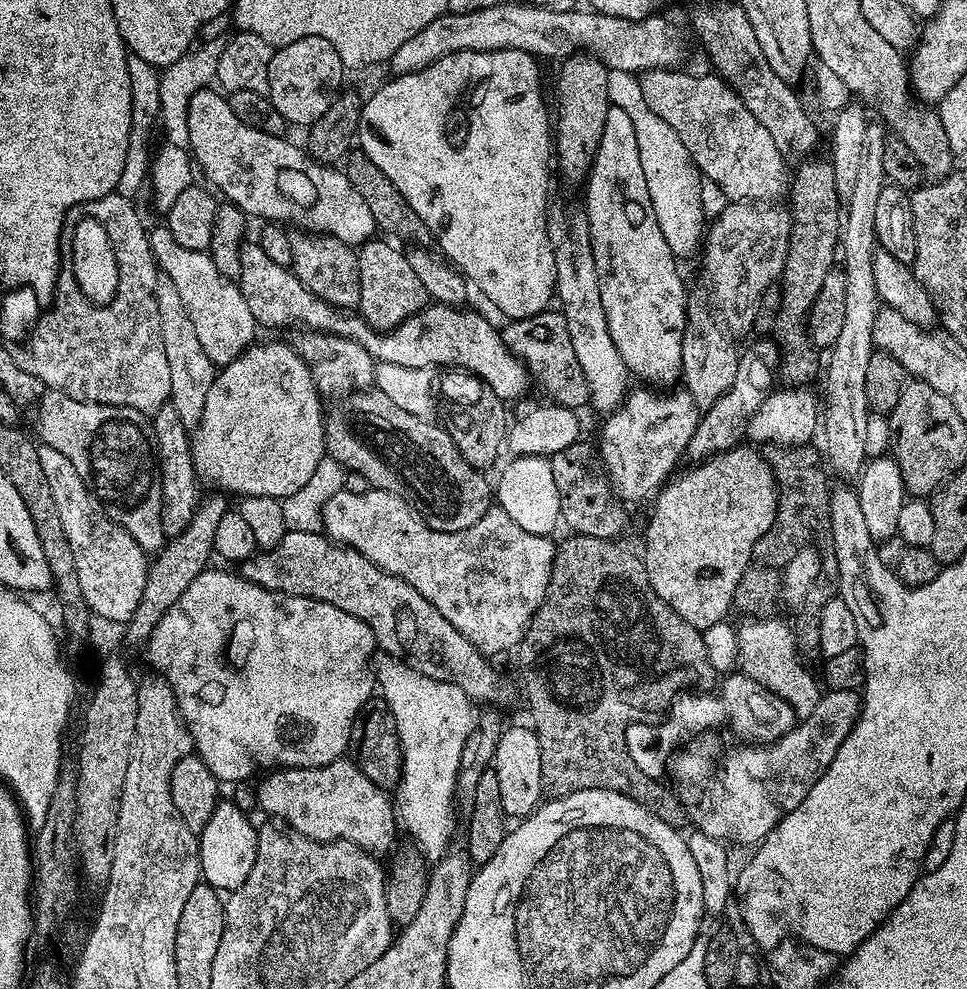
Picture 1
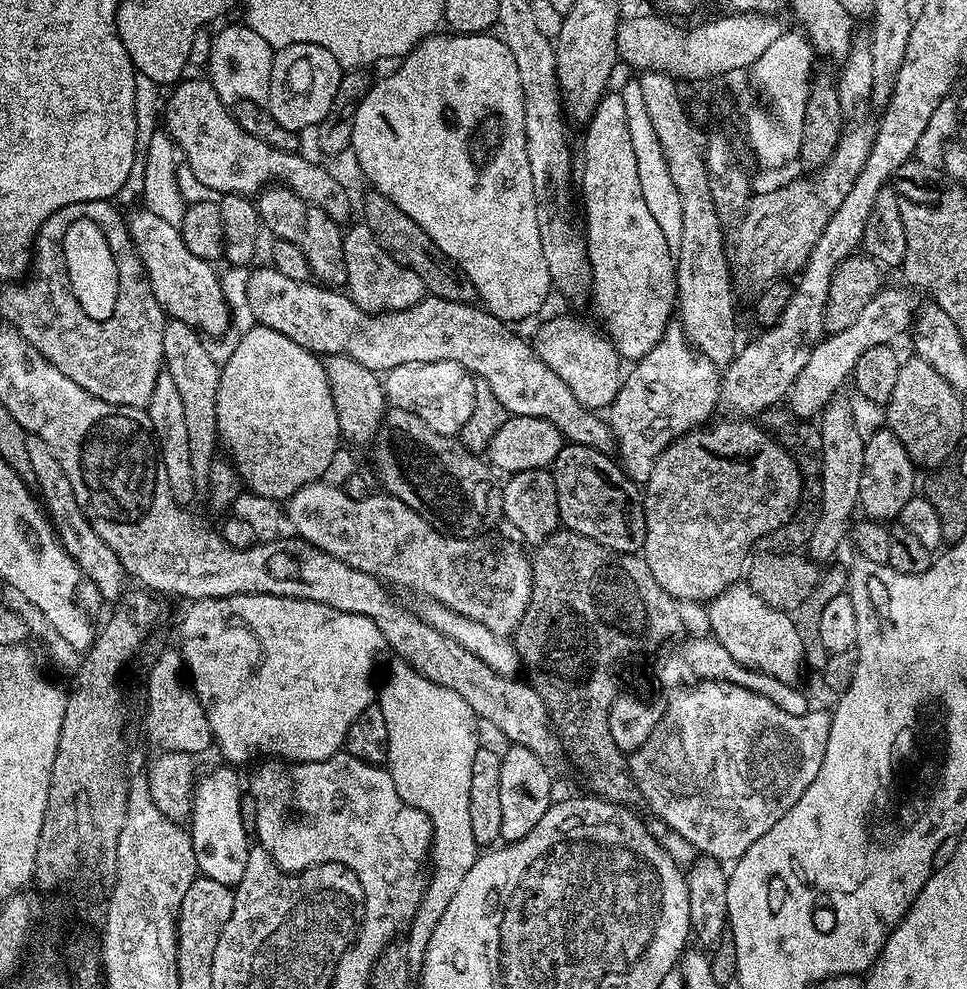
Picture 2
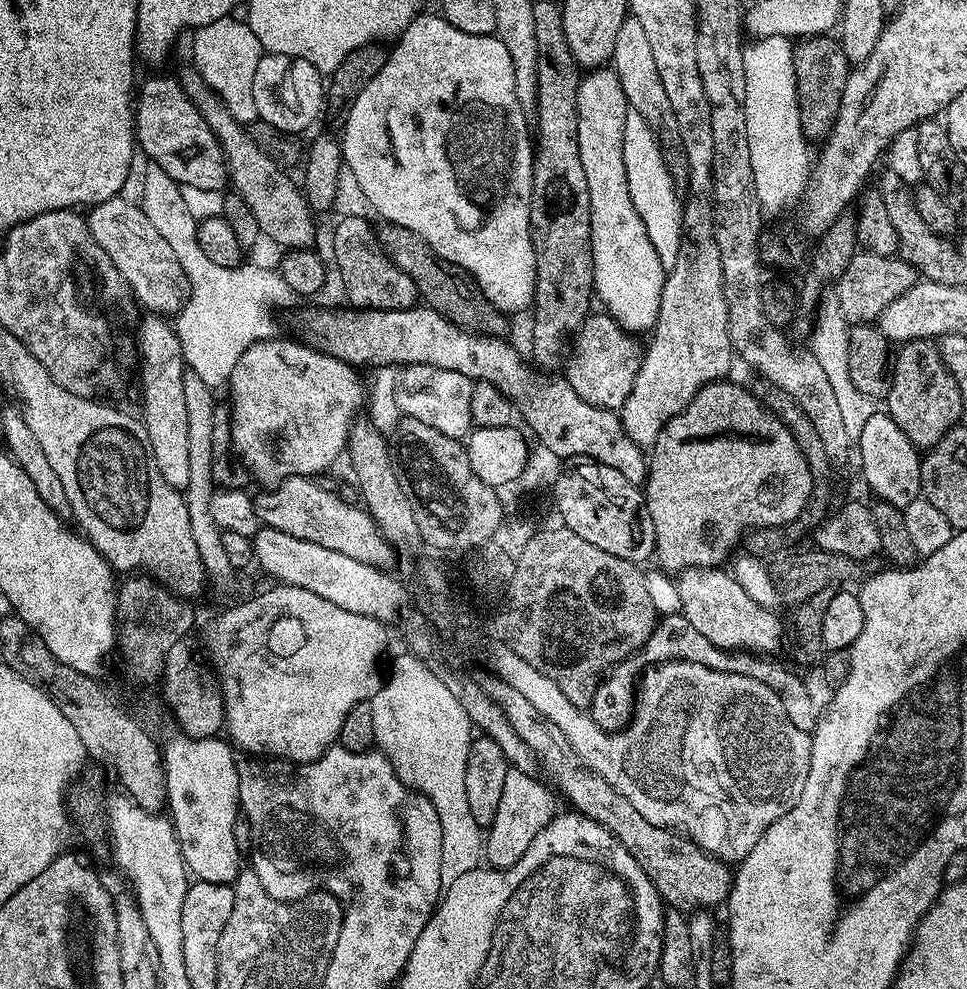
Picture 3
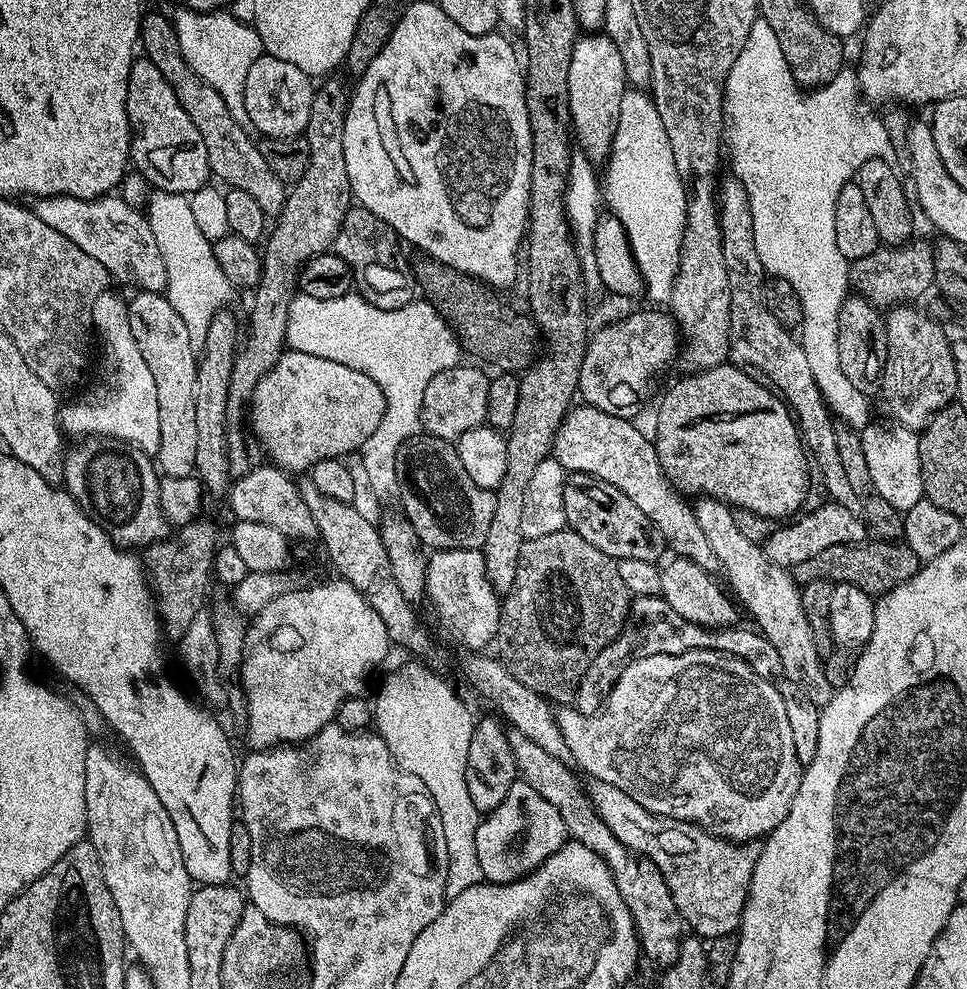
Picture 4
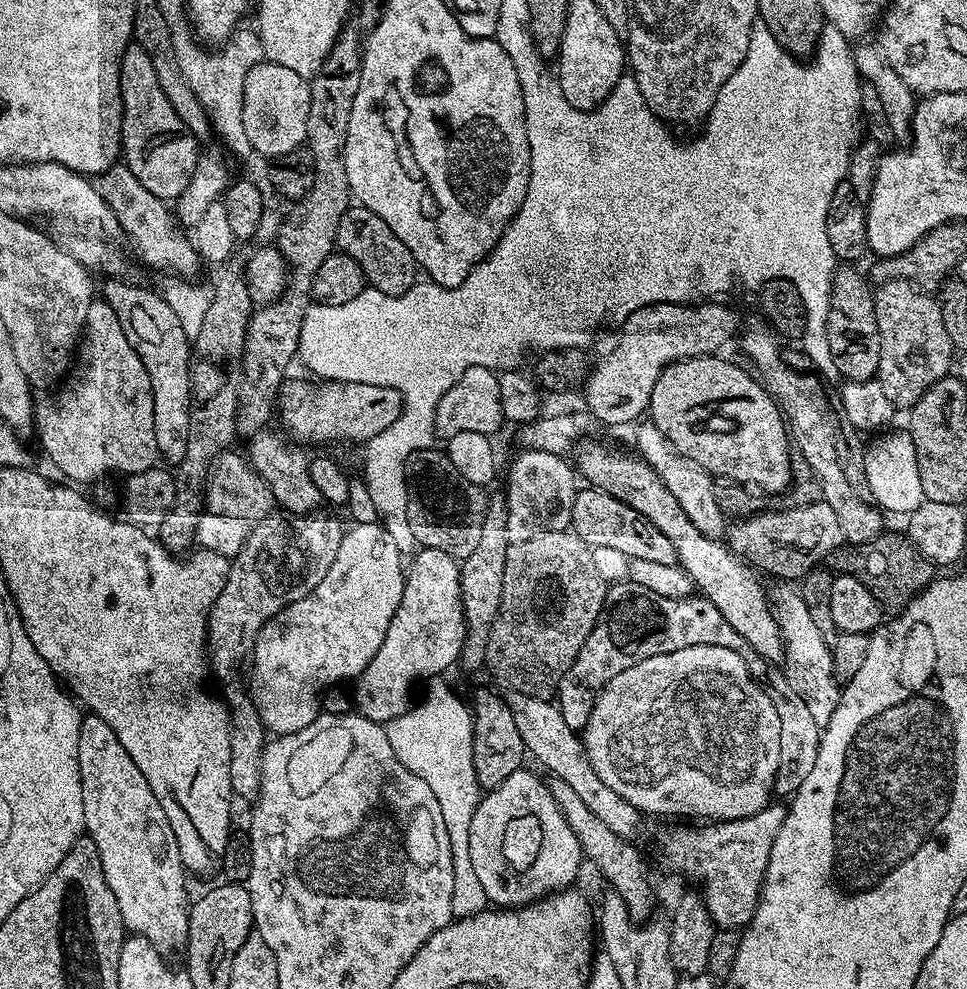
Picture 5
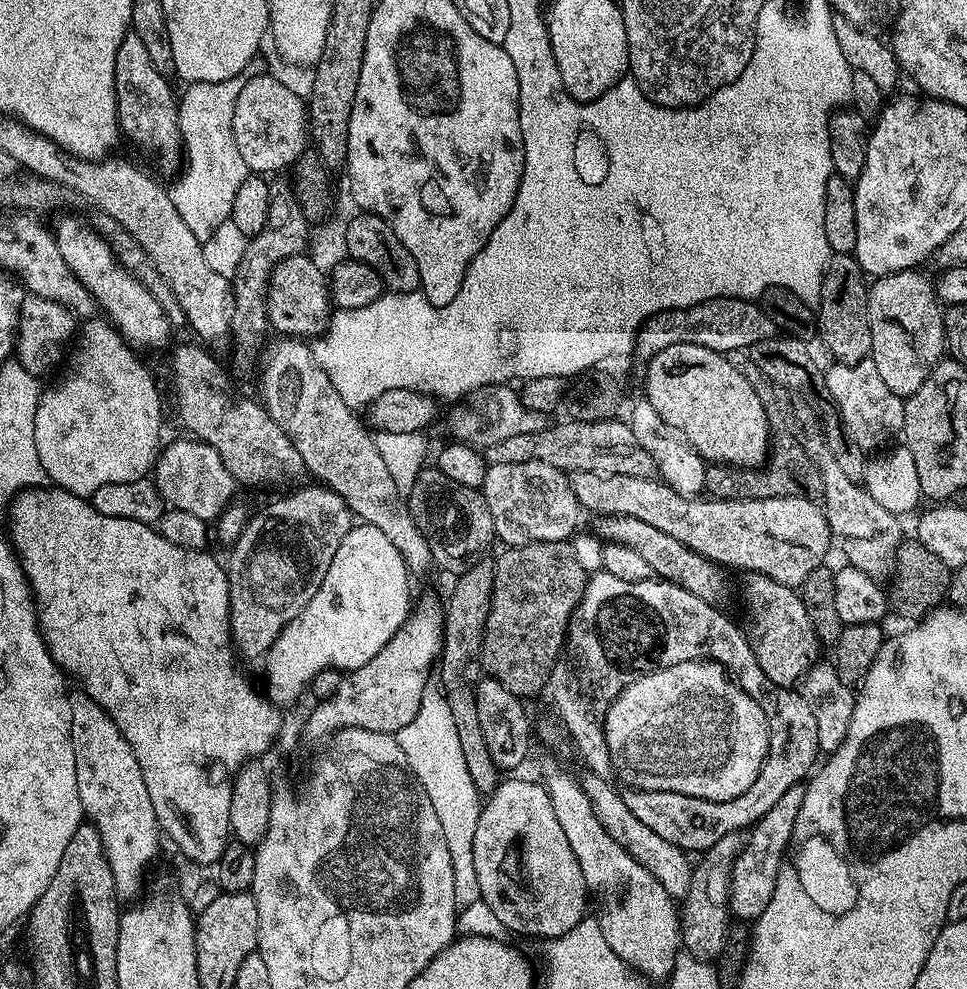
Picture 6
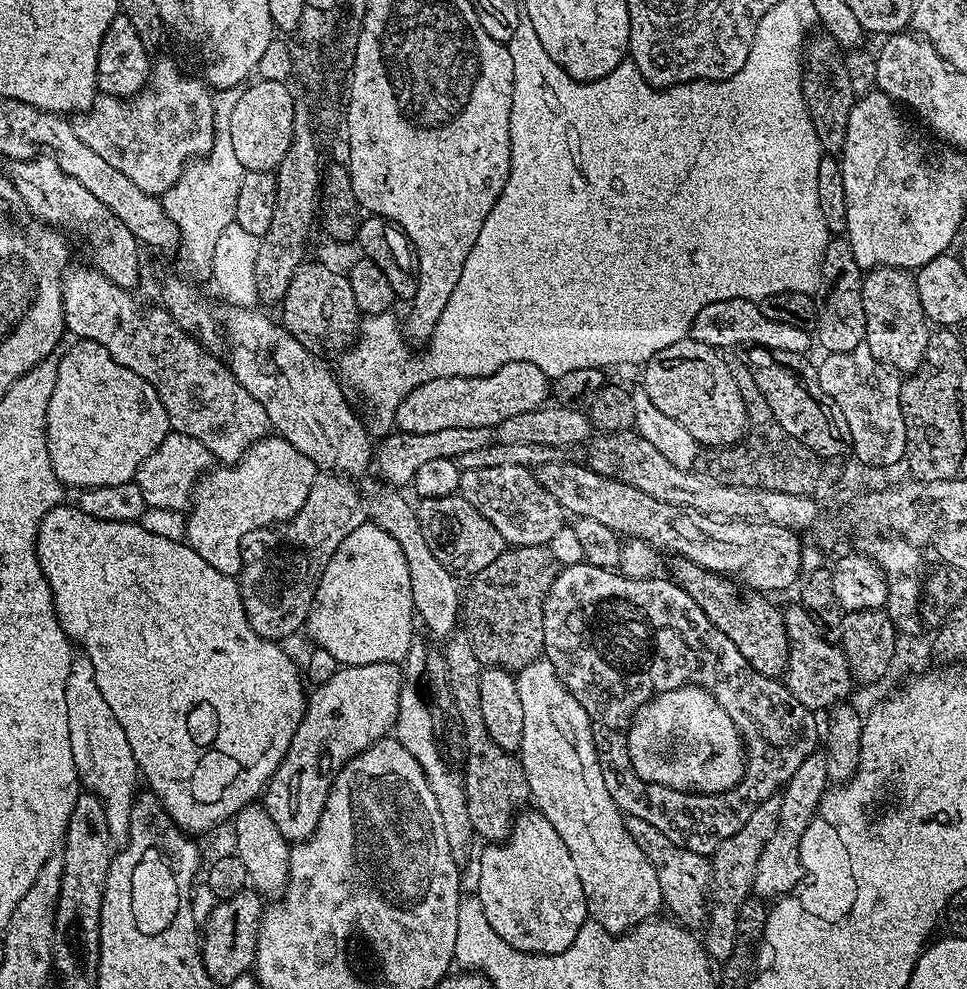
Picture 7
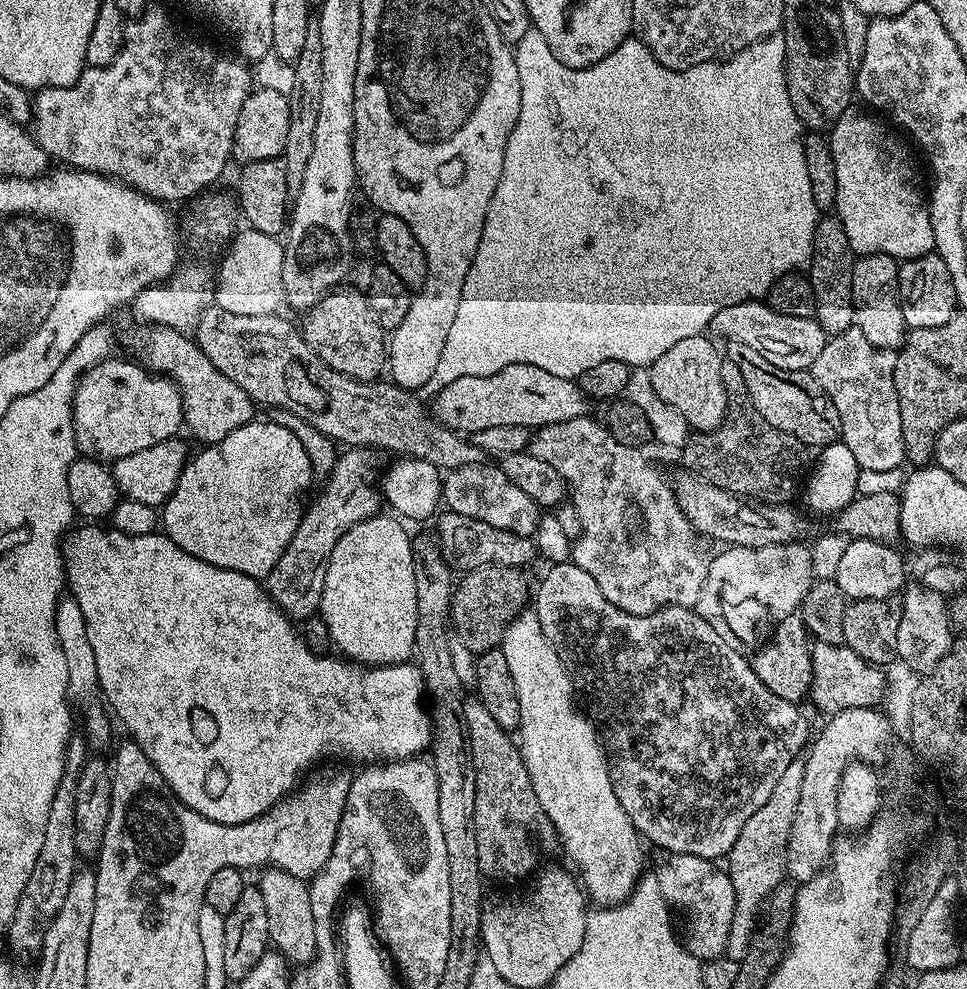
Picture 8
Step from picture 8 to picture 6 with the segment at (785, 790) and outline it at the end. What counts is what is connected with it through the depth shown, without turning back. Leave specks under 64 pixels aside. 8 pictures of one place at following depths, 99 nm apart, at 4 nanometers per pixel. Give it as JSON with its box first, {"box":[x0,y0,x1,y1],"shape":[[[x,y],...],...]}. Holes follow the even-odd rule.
{"box":[680,832,746,962],"shape":[[[744,832],[725,834],[714,846],[710,846],[695,861],[690,878],[689,889],[686,890],[680,914],[680,938],[683,951],[689,952],[696,960],[715,962],[722,954],[722,946],[726,946],[730,913],[728,910],[728,895],[734,862],[746,847]]]}

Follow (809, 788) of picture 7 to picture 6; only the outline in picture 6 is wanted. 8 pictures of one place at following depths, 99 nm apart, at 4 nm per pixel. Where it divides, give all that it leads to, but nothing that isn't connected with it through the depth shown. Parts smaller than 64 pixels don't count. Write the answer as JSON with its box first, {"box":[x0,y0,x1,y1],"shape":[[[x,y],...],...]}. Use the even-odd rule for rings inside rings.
{"box":[728,784,804,922],"shape":[[[804,784],[790,786],[790,790],[786,790],[786,794],[782,794],[782,798],[778,798],[778,803],[770,810],[766,810],[763,818],[752,825],[750,839],[747,841],[744,851],[734,862],[730,882],[728,910],[737,921],[755,922],[762,914],[762,910],[766,910],[766,902],[770,902],[770,898],[774,894],[774,886],[778,882],[780,869],[786,864],[784,851],[787,850],[788,843],[796,836],[798,810],[802,810],[804,790]]]}

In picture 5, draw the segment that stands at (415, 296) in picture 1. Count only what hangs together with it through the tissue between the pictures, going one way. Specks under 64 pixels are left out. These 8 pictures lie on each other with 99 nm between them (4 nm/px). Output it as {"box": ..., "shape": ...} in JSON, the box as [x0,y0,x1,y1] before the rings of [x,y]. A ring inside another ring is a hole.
{"box":[336,206,418,296],"shape":[[[350,206],[346,214],[342,214],[338,222],[336,248],[354,258],[354,262],[362,266],[365,281],[371,287],[382,290],[382,294],[401,296],[417,283],[418,265],[410,250],[400,241],[398,234],[394,234],[394,230],[390,230],[390,226],[386,226],[386,222],[382,222],[382,218],[369,208]]]}

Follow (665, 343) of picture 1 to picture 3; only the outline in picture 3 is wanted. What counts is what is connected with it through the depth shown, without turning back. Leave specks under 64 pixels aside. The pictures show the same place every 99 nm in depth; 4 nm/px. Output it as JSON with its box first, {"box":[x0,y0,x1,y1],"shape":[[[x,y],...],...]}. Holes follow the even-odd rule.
{"box":[578,68,666,334],"shape":[[[593,68],[581,79],[578,86],[578,154],[582,158],[582,170],[586,170],[586,186],[590,190],[590,230],[592,231],[592,286],[595,295],[605,304],[607,315],[633,334],[651,333],[656,327],[658,306],[662,302],[662,286],[666,275],[666,262],[655,250],[646,232],[646,226],[634,210],[630,198],[630,186],[624,161],[624,131],[626,114],[630,111],[626,94],[622,94],[622,82],[615,68]]]}

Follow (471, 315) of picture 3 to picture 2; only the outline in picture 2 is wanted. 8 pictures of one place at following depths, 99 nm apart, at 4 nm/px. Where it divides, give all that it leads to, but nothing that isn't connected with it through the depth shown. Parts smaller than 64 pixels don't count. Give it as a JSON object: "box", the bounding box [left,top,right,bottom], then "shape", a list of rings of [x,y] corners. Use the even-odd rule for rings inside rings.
{"box":[362,190,477,304],"shape":[[[368,190],[364,196],[362,222],[370,226],[374,238],[378,238],[378,246],[382,246],[382,250],[386,250],[386,254],[390,254],[394,262],[406,266],[406,270],[414,270],[414,274],[422,278],[422,286],[427,295],[462,304],[471,304],[477,299],[476,287],[472,285],[470,278],[466,278],[463,270],[444,256],[442,250],[438,250],[430,234],[426,234],[426,230],[422,230],[422,226],[418,226],[414,218],[410,218],[398,206],[394,206],[390,198],[378,191]]]}

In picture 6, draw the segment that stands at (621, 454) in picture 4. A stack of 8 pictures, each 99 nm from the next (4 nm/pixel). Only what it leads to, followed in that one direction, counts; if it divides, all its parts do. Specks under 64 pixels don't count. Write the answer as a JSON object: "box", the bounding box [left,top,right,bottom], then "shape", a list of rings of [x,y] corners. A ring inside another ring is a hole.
{"box":[740,572,822,689],"shape":[[[745,572],[740,584],[740,596],[744,599],[744,608],[748,611],[748,620],[752,623],[750,643],[757,658],[762,674],[778,687],[795,689],[808,673],[808,669],[817,663],[816,656],[822,651],[822,645],[802,606],[799,591],[793,585],[774,582],[757,572]]]}

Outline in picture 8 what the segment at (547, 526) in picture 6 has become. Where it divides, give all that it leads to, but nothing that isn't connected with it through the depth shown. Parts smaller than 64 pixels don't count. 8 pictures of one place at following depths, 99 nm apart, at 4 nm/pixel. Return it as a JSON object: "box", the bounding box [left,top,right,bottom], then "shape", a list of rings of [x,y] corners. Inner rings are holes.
{"box":[441,462,542,537],"shape":[[[473,462],[449,471],[442,480],[441,495],[445,507],[454,513],[479,521],[499,529],[510,530],[519,536],[533,537],[536,533],[542,512],[538,504],[528,494],[523,493],[506,477],[499,465]]]}

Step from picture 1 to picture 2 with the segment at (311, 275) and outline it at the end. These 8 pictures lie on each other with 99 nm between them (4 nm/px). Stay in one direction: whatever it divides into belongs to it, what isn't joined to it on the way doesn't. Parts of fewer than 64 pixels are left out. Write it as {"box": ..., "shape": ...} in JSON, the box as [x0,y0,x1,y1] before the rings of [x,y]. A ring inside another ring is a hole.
{"box":[255,186,347,286],"shape":[[[269,186],[255,197],[256,209],[260,215],[260,223],[268,228],[277,240],[294,242],[302,254],[306,254],[306,262],[310,262],[313,277],[325,286],[347,285],[346,262],[342,254],[344,232],[341,225],[324,213],[318,206],[307,204],[298,199],[296,193],[283,186]]]}

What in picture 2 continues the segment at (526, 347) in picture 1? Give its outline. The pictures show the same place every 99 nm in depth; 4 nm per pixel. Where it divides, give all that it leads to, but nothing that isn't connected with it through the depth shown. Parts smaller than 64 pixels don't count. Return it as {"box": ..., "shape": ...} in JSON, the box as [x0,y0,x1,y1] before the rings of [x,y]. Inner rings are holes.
{"box":[534,316,622,410],"shape":[[[556,316],[553,320],[546,321],[537,330],[534,347],[538,358],[542,358],[542,362],[546,362],[550,366],[550,370],[554,370],[554,374],[558,374],[558,378],[562,378],[562,382],[566,382],[566,386],[570,386],[574,398],[578,398],[578,402],[582,402],[582,406],[586,406],[589,410],[611,409],[622,383],[622,371],[620,372],[622,357],[620,351],[612,345],[611,340],[603,331],[597,328],[596,332],[594,325],[587,324],[584,320],[575,320],[572,316]]]}

